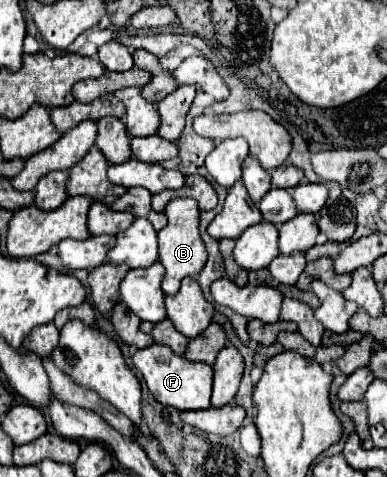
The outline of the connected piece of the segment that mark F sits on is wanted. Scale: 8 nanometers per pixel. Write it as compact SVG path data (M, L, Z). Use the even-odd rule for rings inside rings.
M152 344L148 348L138 350L132 356L132 362L144 376L148 390L154 394L154 398L160 404L174 406L178 410L204 410L210 406L210 394L212 394L212 366L210 364L190 362L188 358L178 356L172 350L168 350L168 346L160 346L160 344Z

